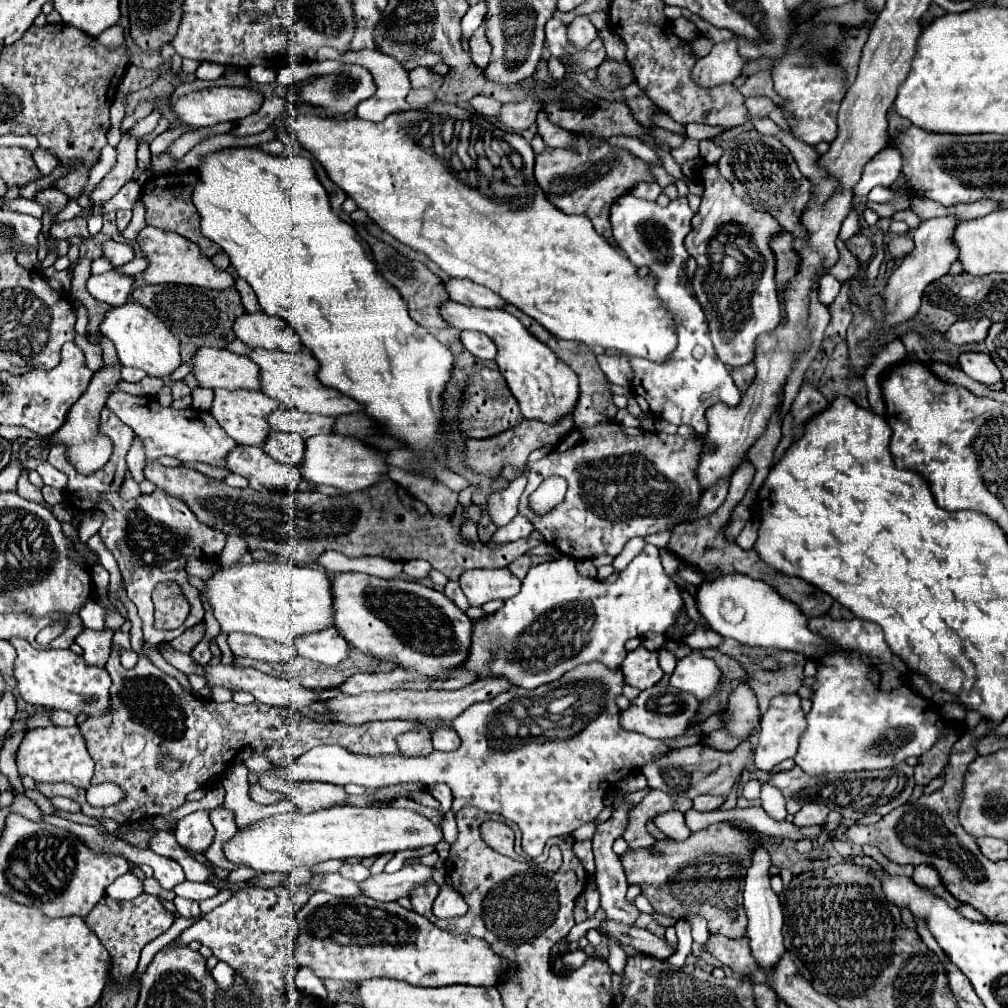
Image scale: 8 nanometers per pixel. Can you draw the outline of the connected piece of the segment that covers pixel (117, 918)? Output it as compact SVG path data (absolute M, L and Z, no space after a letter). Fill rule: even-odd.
M142 893L130 901L114 901L110 897L102 897L92 913L84 917L84 923L98 935L102 945L112 955L112 981L116 981L114 985L122 985L134 973L142 947L162 935L172 925L172 921L174 915L166 913L160 901L148 893Z

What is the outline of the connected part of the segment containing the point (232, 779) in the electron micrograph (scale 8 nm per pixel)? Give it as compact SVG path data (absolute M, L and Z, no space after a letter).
M242 763L228 769L222 776L221 784L225 789L222 807L234 815L234 823L238 827L244 827L254 821L296 809L290 799L284 799L276 805L258 805L256 801L252 801L250 791L248 791L248 787L250 787L248 785L248 769Z

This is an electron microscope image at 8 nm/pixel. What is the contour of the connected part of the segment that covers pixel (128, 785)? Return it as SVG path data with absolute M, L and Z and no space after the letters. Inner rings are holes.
M112 651L112 655L110 655L110 659L108 659L106 671L108 671L108 673L110 673L110 677L112 677L112 687L110 687L110 707L108 707L108 711L106 711L104 715L98 715L98 717L88 717L88 719L86 719L84 723L80 723L78 727L80 727L82 737L86 739L88 753L92 755L92 759L94 759L94 763L96 763L96 771L94 771L94 777L92 777L92 785L100 785L100 783L114 783L114 785L118 785L118 787L124 791L124 795L126 795L126 797L124 797L120 803L110 805L110 807L90 807L90 805L88 805L88 801L86 801L86 791L84 791L84 789L76 789L76 787L72 787L72 785L68 785L68 783L56 783L56 785L38 783L38 791L40 791L42 795L46 795L48 799L50 799L50 797L54 797L54 795L62 795L62 797L74 799L74 801L78 801L78 803L82 805L82 813L86 813L86 815L90 815L90 817L108 817L108 819L114 819L114 821L118 821L118 823L131 824L139 822L140 819L154 817L154 815L164 815L164 813L170 813L172 809L180 807L180 805L186 801L184 797L186 797L190 791L194 791L194 789L198 789L198 787L204 787L208 781L212 781L214 777L222 775L222 773L224 773L224 771L232 765L234 755L236 755L236 753L240 753L240 751L242 751L242 747L246 747L246 745L252 745L254 749L258 749L258 751L266 753L266 755L268 755L268 759L272 759L272 763L274 763L274 765L278 765L278 763L288 763L288 761L292 761L292 757L298 757L300 753L306 753L308 749L312 749L312 747L316 747L316 745L330 743L330 741L328 741L330 737L340 737L340 739L338 739L338 741L334 741L334 743L338 743L338 745L346 747L346 749L348 749L348 751L352 751L352 753L382 755L382 753L398 753L398 743L396 743L396 737L400 737L402 733L408 733L408 731L412 731L412 729L416 729L416 727L418 727L418 725L416 725L416 721L372 721L372 723L352 725L352 727L344 727L344 725L318 725L318 723L314 723L314 721L310 721L310 719L306 721L304 717L300 719L300 723L296 723L296 725L294 725L294 723L286 723L286 709L270 707L270 705L264 705L264 703L260 703L260 701L254 701L254 703L250 703L250 705L236 705L234 701L228 701L228 703L216 703L216 701L208 701L208 699L198 699L198 697L194 697L192 693L184 691L176 679L172 679L172 677L170 677L170 675L166 675L166 673L162 673L158 667L154 667L154 665L150 663L150 659L146 659L146 657L140 657L140 661L138 661L138 665L136 665L134 669L124 669L124 667L120 665L120 657L116 657L116 653L114 653L114 651ZM160 753L168 753L168 755L172 755L172 757L178 757L178 759L182 761L180 771L178 771L178 773L172 773L172 775L170 775L170 773L160 771L160 769L156 767L156 759L158 759L158 755L160 755Z

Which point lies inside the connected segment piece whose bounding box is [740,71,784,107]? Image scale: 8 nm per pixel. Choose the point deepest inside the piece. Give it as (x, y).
(761, 84)

